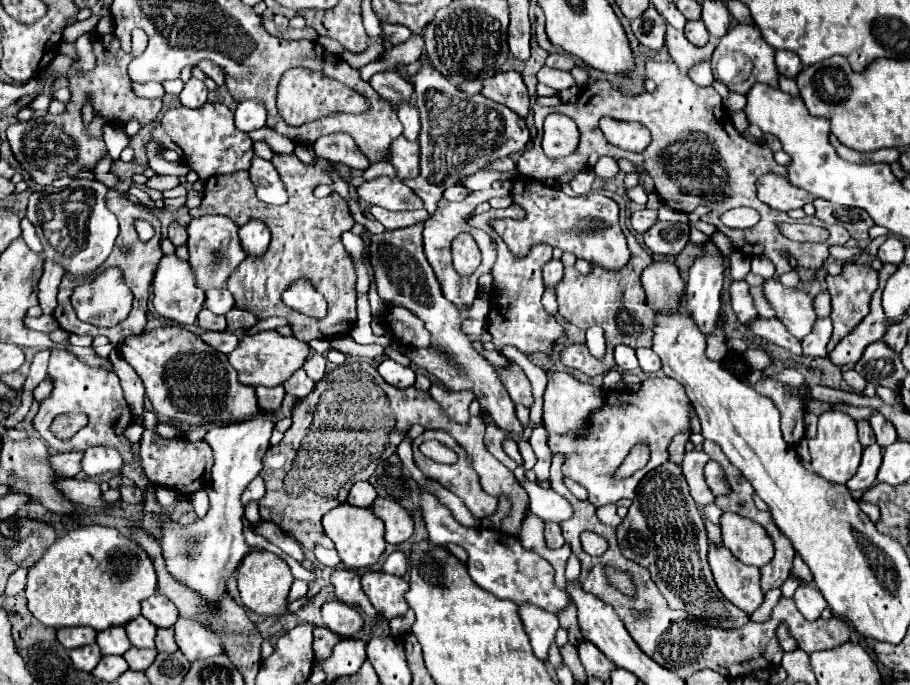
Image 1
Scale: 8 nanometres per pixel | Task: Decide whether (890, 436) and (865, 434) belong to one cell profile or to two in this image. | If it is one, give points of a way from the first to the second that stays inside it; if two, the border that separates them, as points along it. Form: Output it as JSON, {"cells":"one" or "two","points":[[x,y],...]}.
{"cells":"two","points":[[867,420],[867,422],[870,424],[870,427],[872,427],[872,429],[874,430],[874,435],[876,436],[876,444]]}

